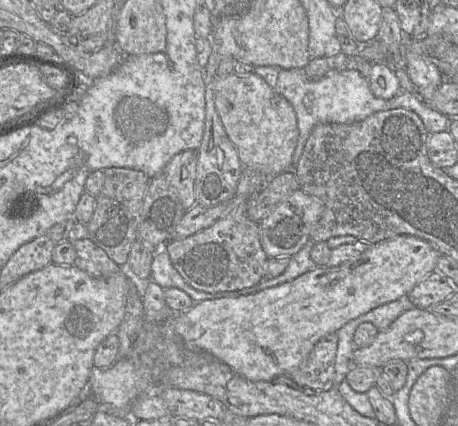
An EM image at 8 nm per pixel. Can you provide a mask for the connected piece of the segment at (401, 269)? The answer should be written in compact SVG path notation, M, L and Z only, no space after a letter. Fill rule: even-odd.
M401 235L390 238L388 240L384 240L382 242L374 243L356 259L343 263L339 266L314 266L311 270L298 276L292 281L285 282L283 284L270 287L252 294L238 297L204 300L198 303L194 303L191 308L183 312L176 312L171 310L166 304L164 289L157 283L151 281L147 284L147 288L143 297L145 316L148 322L170 322L188 348L210 353L242 377L251 381L271 381L280 376L288 376L291 371L299 367L322 337L330 333L337 332L349 321L369 312L378 306L398 300L403 296L407 296L420 281L427 278L437 270L436 266L440 255L442 254L426 240L412 235Z

